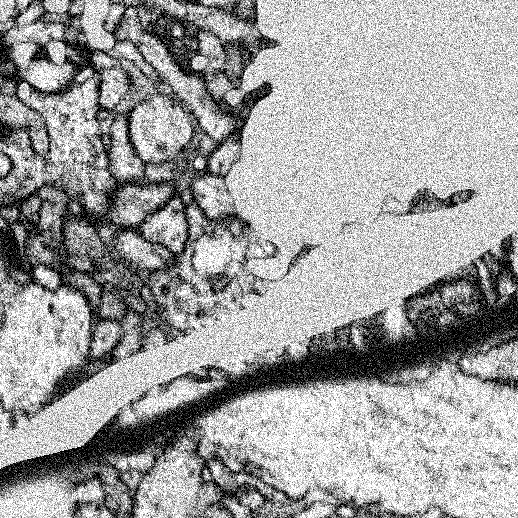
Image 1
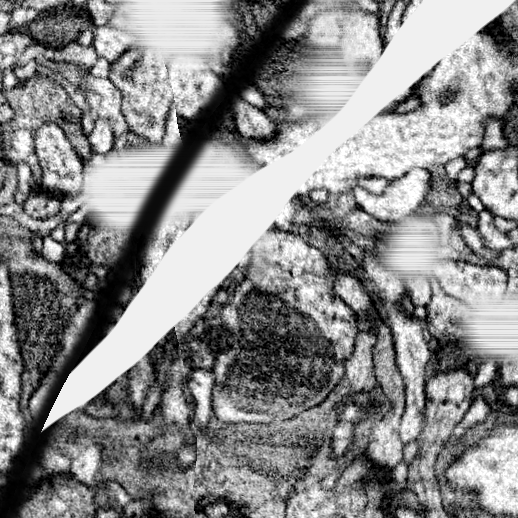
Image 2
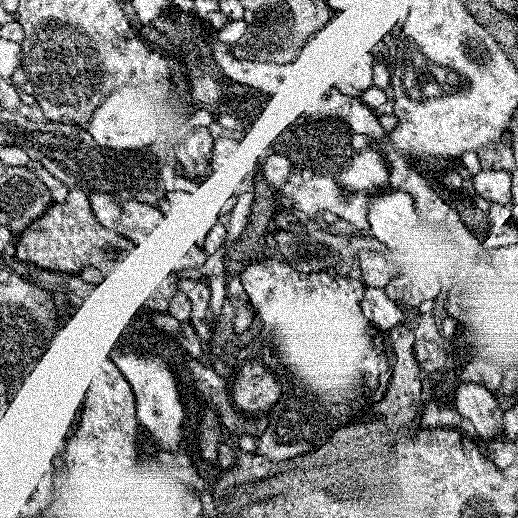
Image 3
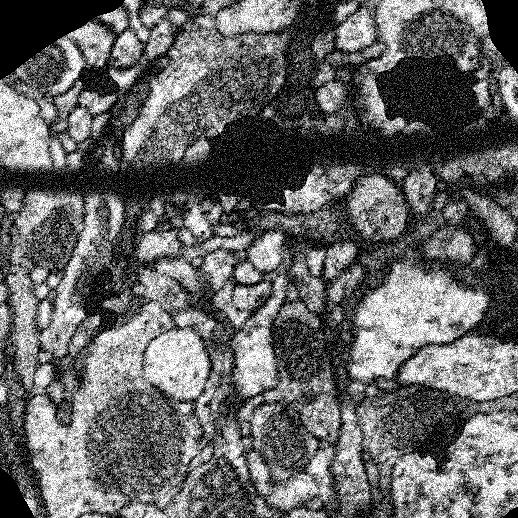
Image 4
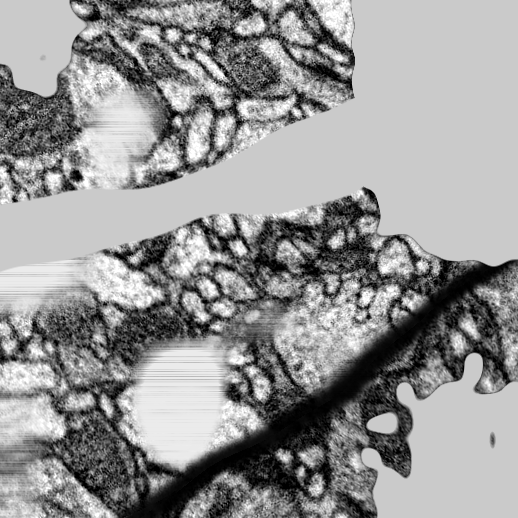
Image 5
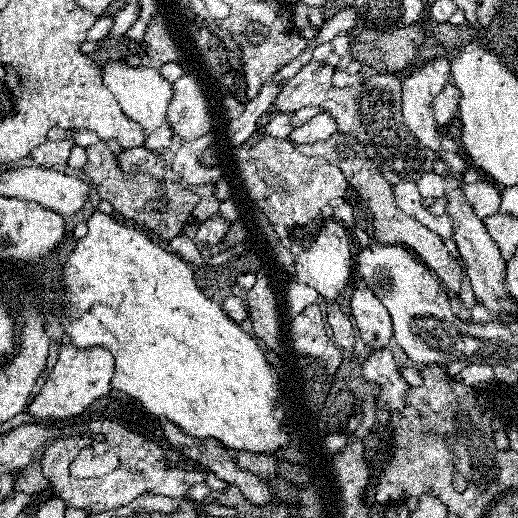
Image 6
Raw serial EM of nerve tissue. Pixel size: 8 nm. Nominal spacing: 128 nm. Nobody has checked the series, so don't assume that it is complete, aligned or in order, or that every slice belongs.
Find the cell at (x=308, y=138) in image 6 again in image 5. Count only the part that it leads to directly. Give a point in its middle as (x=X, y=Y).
(x=227, y=123)

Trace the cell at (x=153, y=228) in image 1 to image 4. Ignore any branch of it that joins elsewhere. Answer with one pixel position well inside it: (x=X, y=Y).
(x=255, y=368)

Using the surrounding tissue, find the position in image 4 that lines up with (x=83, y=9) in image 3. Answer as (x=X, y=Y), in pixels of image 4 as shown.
(x=84, y=442)

